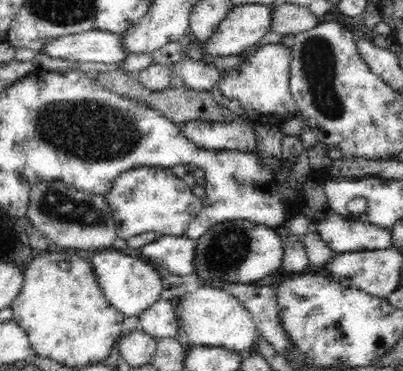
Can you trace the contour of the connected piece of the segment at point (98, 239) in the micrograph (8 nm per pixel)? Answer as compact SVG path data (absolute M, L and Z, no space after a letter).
M46 181L31 188L26 218L37 228L53 248L99 250L109 248L116 236L116 221L104 196L79 191L60 181Z

